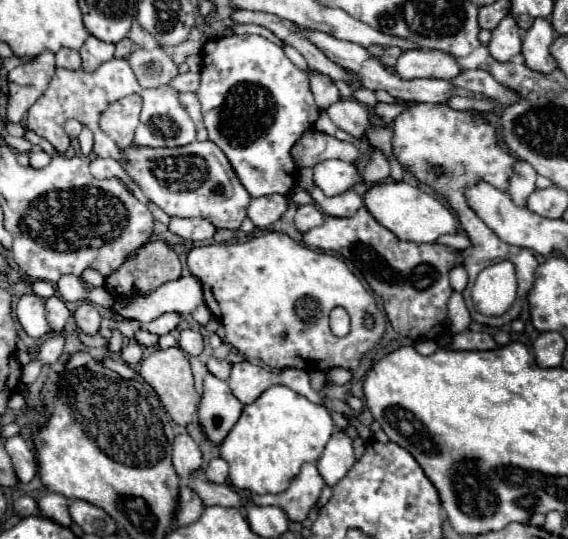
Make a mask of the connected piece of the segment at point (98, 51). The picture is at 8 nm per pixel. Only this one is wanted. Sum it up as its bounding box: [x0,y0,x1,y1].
[79,36,115,72]

